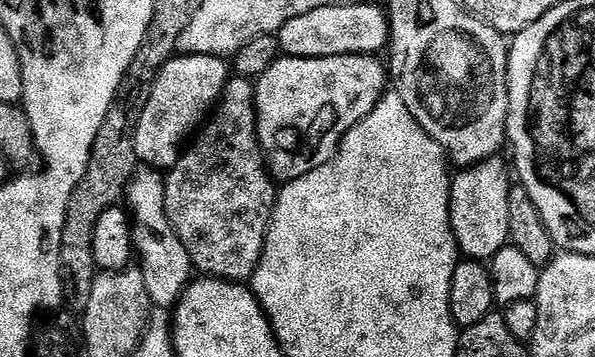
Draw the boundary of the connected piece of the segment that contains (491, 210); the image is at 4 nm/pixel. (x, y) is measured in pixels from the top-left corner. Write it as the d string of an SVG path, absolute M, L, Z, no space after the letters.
M500 156L488 157L477 165L462 168L461 173L452 178L449 186L449 214L451 215L451 231L457 240L457 248L468 260L487 263L504 245L510 244L509 228L511 227L511 169L501 162Z

